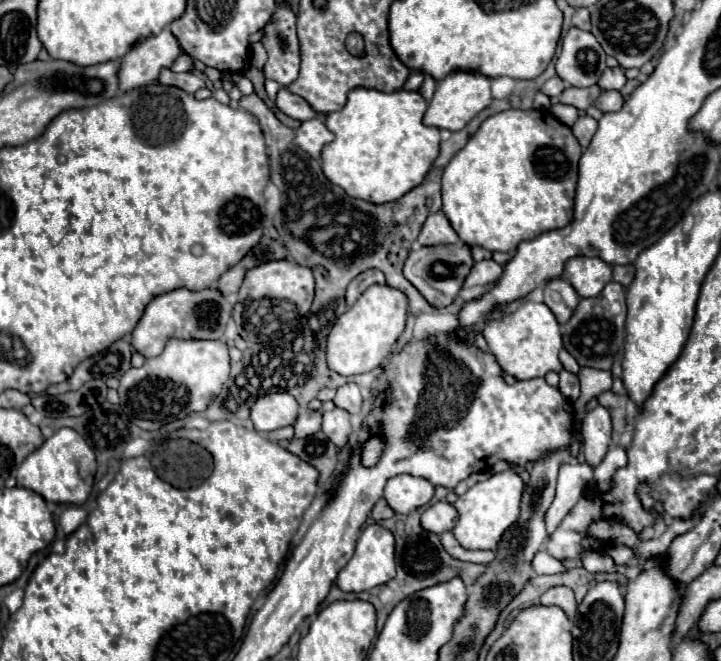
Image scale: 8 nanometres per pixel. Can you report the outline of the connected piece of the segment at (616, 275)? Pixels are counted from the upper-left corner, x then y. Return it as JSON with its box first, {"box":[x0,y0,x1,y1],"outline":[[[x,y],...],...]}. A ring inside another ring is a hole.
{"box":[612,265,634,287],"outline":[[[614,265],[612,267],[612,279],[620,283],[622,287],[628,287],[634,279],[634,265]]]}

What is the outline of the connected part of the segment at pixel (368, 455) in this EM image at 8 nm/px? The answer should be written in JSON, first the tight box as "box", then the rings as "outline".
{"box":[362,435,384,467],"outline":[[[374,435],[366,445],[364,445],[364,451],[362,451],[362,463],[366,467],[370,465],[376,465],[380,453],[384,449],[384,437],[382,435]]]}

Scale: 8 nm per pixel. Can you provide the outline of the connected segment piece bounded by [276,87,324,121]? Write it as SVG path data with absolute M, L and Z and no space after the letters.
M282 87L278 91L278 97L276 97L276 105L282 113L298 119L298 121L308 121L308 119L314 119L314 117L324 117L322 113L314 111L300 95L294 95L290 93L286 87Z

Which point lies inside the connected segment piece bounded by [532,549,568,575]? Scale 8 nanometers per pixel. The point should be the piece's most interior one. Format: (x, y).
(545, 565)

